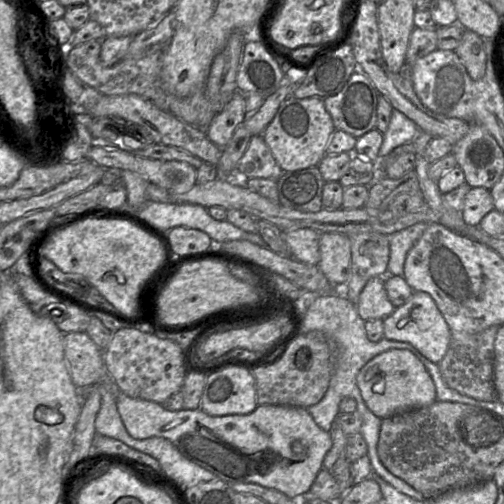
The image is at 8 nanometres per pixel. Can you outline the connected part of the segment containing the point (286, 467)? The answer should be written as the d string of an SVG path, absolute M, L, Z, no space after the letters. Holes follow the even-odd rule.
M123 392L116 397L117 408L128 433L138 440L161 437L169 440L191 462L212 472L228 484L255 483L284 493L291 499L303 498L323 468L324 457L332 447L329 432L322 430L307 408L259 405L251 414L210 416L200 408L169 411L153 401L135 399ZM300 441L304 453L293 453L292 443Z

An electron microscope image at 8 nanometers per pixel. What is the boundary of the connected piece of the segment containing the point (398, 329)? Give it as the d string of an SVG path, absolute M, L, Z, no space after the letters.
M416 291L403 305L383 319L384 338L407 342L415 347L426 359L438 364L445 356L451 341L451 331L434 299L426 292Z

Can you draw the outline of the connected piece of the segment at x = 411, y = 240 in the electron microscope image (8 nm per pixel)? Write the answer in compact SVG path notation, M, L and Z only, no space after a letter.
M420 222L388 236L390 246L390 256L387 267L388 275L403 277L406 256L429 224L430 223Z

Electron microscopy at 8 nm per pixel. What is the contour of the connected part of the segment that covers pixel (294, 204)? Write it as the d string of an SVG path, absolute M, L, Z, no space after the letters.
M318 166L285 171L277 180L280 204L303 212L318 212L322 206L325 181Z

